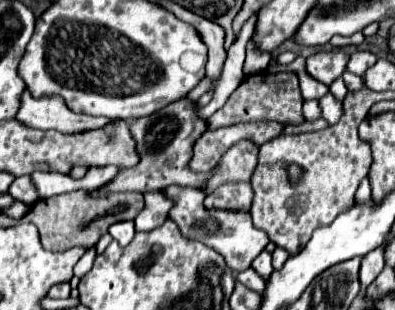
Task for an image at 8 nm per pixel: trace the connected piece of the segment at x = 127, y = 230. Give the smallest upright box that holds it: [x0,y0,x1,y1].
[108,220,134,246]

